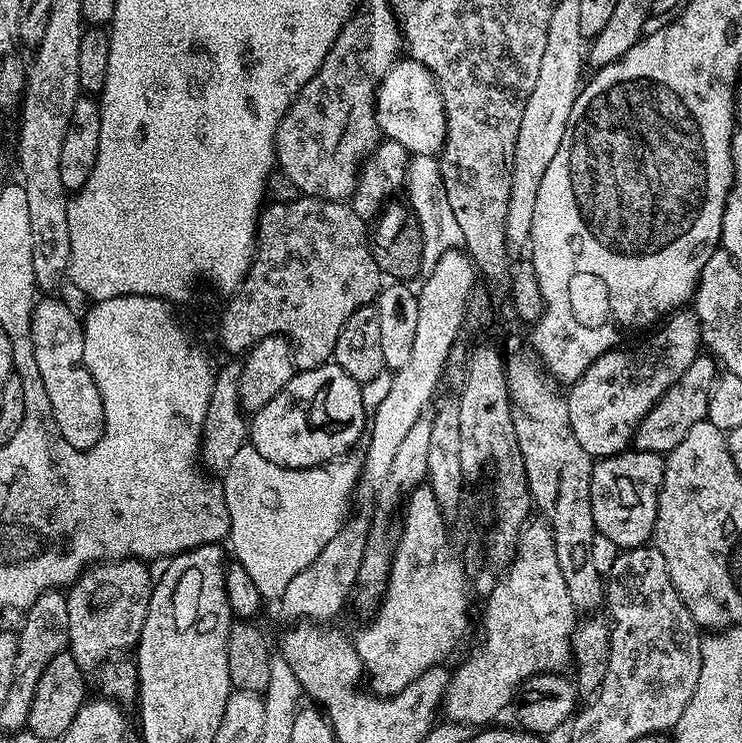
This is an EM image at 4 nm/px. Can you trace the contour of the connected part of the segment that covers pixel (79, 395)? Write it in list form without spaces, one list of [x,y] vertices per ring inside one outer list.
[[[60,300],[35,301],[30,312],[32,353],[38,366],[43,399],[52,407],[50,419],[58,426],[62,438],[74,450],[90,450],[104,433],[104,407],[97,377],[84,365],[84,335],[81,317]]]

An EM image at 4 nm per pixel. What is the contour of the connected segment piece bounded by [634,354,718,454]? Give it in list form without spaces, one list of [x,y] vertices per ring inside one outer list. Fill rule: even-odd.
[[[697,354],[694,362],[690,362],[690,366],[686,366],[682,378],[678,378],[678,382],[674,382],[674,386],[670,386],[670,390],[666,390],[666,394],[662,394],[662,398],[658,398],[656,405],[636,425],[635,447],[641,452],[661,454],[672,452],[674,446],[678,446],[678,442],[682,442],[682,438],[686,438],[690,426],[694,426],[694,422],[707,417],[708,398],[717,375],[717,361],[711,355]]]

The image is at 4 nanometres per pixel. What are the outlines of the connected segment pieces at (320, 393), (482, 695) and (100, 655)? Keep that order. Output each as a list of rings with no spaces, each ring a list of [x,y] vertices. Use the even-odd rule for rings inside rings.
[[[334,362],[323,364],[321,368],[311,368],[305,372],[297,371],[286,382],[286,386],[262,410],[258,410],[250,420],[250,442],[262,458],[287,468],[313,468],[327,464],[330,460],[345,457],[353,451],[355,444],[361,443],[366,432],[366,411],[363,406],[362,388],[346,370]]]
[[[533,519],[520,529],[516,553],[512,555],[503,572],[504,577],[493,586],[484,606],[480,644],[471,650],[456,669],[451,669],[448,677],[442,712],[456,724],[491,725],[495,721],[492,719],[497,719],[501,715],[496,704],[500,704],[505,711],[515,699],[518,688],[516,676],[531,678],[541,672],[560,672],[564,667],[569,667],[572,659],[572,631],[578,613],[574,602],[570,602],[570,594],[562,578],[562,569],[558,566],[558,553],[554,550],[552,530],[543,519]]]
[[[105,560],[85,568],[80,577],[70,585],[68,597],[68,613],[70,614],[70,638],[67,651],[72,653],[74,662],[85,670],[99,668],[103,660],[109,659],[110,654],[120,654],[123,648],[135,649],[140,640],[142,626],[146,622],[146,610],[150,610],[154,572],[143,560]]]

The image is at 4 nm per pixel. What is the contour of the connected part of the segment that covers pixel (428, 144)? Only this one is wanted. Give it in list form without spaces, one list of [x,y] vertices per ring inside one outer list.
[[[411,58],[397,59],[376,88],[376,124],[387,139],[401,144],[412,156],[436,156],[446,138],[446,114],[436,79],[426,66]]]

